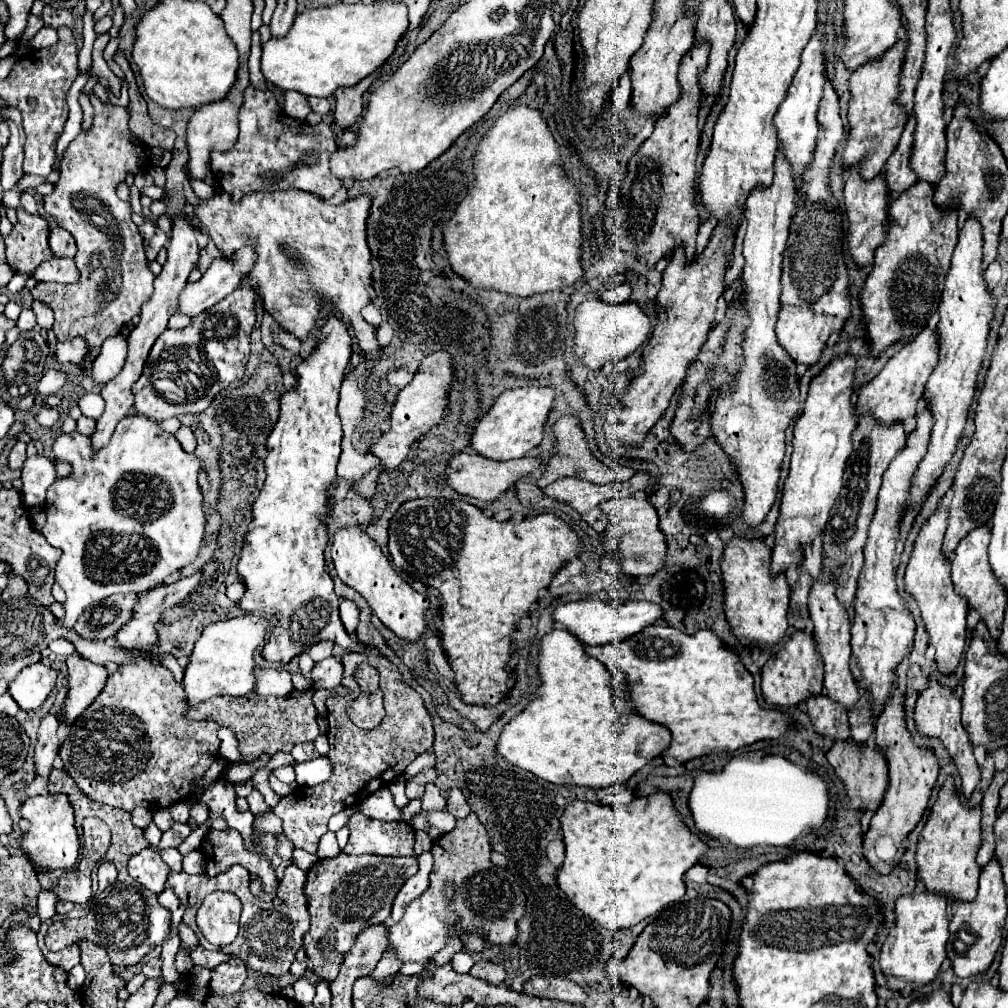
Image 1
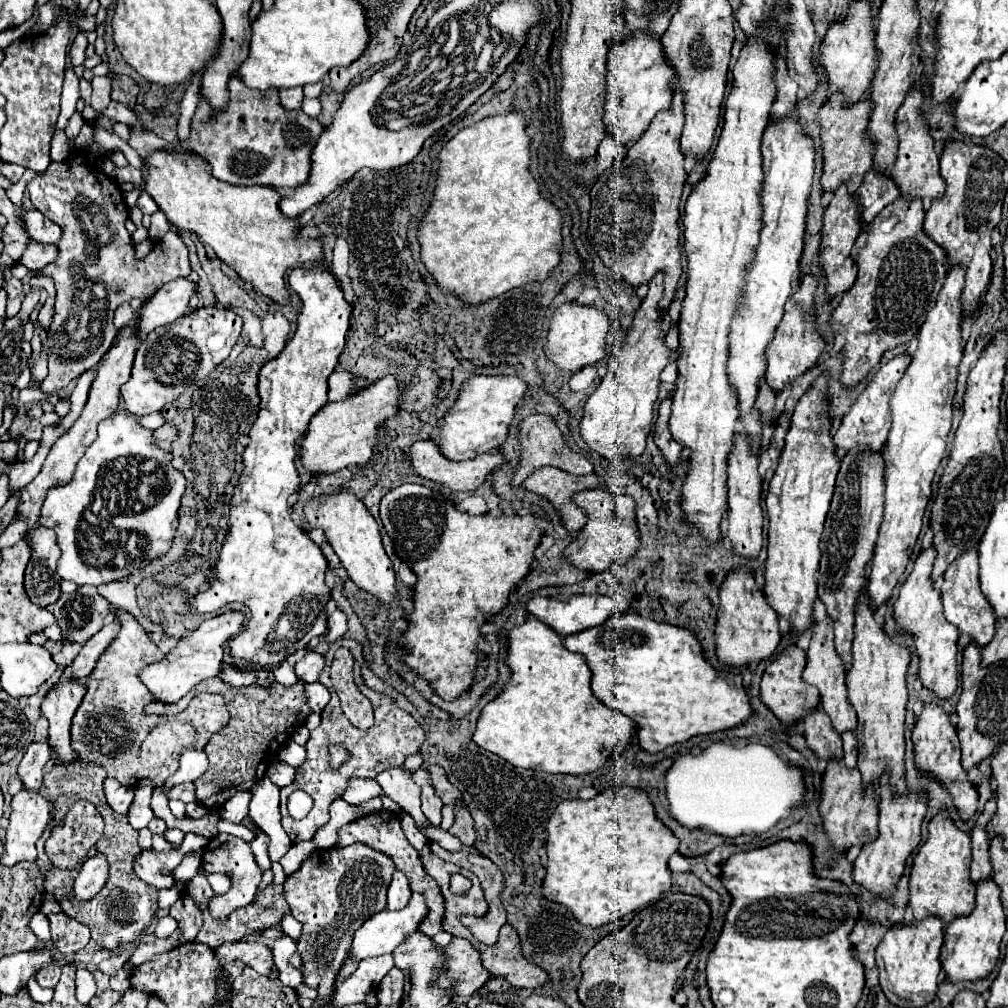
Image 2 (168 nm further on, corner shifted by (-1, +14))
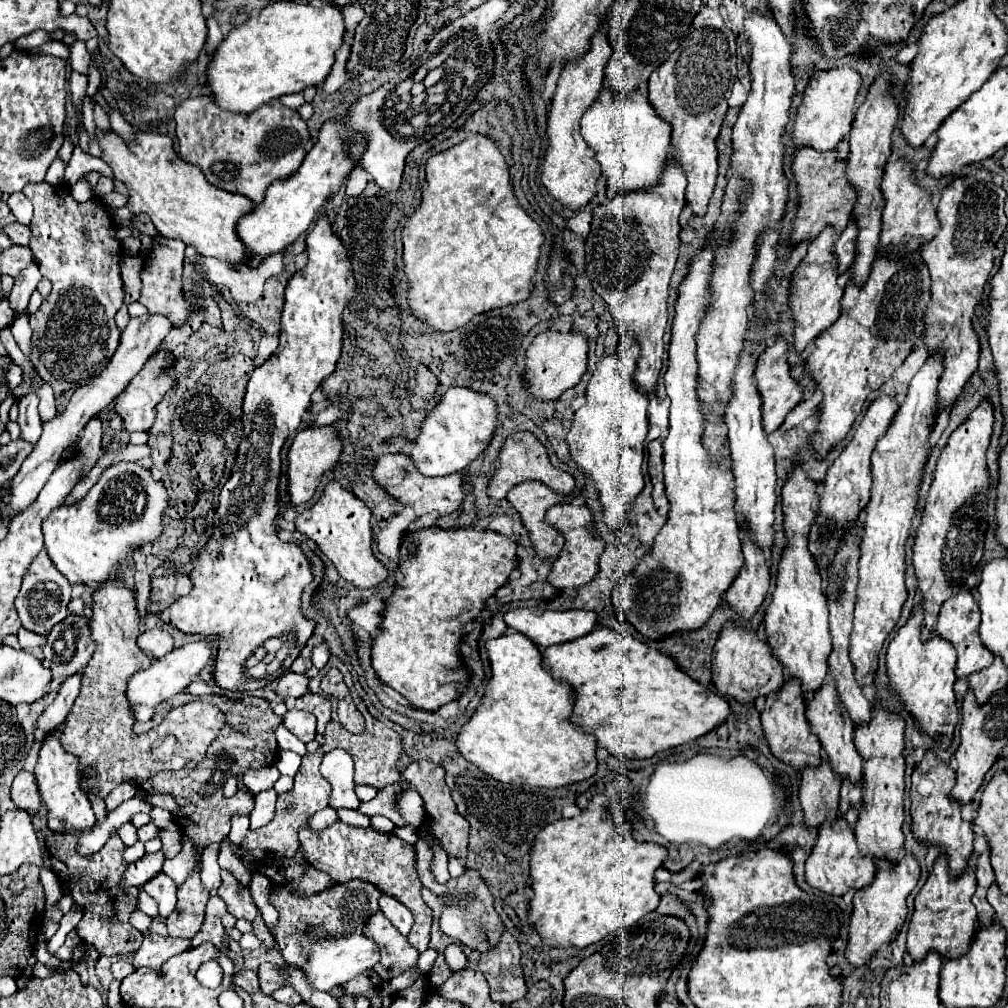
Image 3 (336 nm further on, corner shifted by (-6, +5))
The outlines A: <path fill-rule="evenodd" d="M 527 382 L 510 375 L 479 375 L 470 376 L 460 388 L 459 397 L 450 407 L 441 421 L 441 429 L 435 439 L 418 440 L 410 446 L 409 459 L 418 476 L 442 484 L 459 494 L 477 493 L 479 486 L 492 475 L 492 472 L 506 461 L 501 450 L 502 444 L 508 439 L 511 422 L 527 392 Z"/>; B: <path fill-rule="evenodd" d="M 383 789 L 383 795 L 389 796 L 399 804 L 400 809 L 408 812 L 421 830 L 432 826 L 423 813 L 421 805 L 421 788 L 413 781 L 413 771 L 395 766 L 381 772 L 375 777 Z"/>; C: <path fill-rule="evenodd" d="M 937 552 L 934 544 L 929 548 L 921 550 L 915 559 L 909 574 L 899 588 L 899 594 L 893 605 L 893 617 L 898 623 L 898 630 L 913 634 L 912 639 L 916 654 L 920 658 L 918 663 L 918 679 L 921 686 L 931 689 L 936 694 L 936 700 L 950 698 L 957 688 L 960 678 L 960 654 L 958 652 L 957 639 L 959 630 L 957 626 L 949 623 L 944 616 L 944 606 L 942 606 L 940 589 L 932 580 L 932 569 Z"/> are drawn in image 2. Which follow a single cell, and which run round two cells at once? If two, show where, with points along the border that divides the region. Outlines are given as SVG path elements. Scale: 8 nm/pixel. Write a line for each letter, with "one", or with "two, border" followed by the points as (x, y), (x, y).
A: two, border (435, 439), (441, 452), (453, 460), (467, 459), (492, 449), (500, 450)
B: one
C: one

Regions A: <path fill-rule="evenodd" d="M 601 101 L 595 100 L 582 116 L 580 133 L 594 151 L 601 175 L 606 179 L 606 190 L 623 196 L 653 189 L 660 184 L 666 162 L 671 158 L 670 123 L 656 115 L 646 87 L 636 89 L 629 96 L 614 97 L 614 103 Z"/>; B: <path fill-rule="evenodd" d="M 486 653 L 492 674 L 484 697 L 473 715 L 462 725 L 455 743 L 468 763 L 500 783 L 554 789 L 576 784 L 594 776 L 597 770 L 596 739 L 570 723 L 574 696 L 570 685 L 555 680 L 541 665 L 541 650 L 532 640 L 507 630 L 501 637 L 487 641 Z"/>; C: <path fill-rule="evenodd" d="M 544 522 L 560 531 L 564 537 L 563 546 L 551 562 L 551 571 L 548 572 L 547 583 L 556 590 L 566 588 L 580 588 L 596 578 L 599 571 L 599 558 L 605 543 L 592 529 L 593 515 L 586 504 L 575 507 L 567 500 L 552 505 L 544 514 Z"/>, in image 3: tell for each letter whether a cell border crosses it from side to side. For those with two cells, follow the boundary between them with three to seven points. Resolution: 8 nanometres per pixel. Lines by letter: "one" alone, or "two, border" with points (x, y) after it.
A: one
B: one
C: one

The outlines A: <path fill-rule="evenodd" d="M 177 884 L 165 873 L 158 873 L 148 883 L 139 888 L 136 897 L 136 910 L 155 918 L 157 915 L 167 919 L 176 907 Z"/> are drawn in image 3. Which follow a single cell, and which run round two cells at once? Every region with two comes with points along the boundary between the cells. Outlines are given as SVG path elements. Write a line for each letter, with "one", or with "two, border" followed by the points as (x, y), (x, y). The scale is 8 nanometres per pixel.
A: two, border (141, 888), (154, 900), (158, 914)

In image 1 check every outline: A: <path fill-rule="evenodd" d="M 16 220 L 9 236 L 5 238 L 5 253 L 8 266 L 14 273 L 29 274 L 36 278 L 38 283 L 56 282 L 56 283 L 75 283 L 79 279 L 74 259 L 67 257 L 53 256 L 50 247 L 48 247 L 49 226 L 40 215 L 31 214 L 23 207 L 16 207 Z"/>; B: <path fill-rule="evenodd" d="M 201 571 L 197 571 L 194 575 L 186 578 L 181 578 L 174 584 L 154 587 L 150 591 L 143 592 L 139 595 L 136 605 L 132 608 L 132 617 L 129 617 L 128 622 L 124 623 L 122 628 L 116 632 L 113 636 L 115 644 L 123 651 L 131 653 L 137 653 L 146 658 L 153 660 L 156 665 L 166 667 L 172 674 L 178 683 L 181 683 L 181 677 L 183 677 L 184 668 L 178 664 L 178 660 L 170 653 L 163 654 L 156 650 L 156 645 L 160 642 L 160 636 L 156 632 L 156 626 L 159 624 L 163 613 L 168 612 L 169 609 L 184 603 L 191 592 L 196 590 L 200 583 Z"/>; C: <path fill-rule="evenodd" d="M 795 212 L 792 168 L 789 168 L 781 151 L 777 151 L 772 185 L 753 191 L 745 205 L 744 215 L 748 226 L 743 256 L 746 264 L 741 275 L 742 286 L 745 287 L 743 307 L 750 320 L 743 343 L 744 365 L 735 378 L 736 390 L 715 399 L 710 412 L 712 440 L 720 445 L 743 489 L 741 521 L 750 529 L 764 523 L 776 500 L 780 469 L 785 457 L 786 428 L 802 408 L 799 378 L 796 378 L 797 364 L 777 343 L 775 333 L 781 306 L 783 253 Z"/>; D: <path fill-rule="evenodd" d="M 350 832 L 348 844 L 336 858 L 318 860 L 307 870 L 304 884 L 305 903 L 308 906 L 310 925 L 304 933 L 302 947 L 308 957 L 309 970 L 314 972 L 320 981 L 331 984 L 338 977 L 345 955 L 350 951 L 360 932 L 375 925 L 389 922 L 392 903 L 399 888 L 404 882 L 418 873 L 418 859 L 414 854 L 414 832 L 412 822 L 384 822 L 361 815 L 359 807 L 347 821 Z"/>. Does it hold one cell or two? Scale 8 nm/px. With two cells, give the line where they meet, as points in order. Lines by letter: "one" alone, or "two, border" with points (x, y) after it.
A: two, border (53, 256), (44, 259), (32, 273)
B: one
C: one
D: two, border (342, 851), (350, 855), (370, 853), (372, 855), (414, 857)

